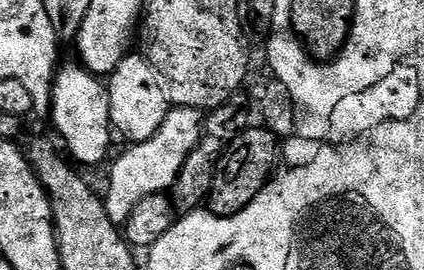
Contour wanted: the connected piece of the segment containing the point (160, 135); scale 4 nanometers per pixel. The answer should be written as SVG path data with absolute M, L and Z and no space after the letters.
M173 106L169 114L163 120L159 132L142 142L132 143L117 159L112 159L113 167L109 170L109 191L104 191L103 201L107 208L107 216L118 228L124 227L125 222L131 216L131 212L141 200L147 200L147 196L172 191L179 172L186 163L187 156L198 146L203 137L204 115L202 111L187 108L186 106Z

